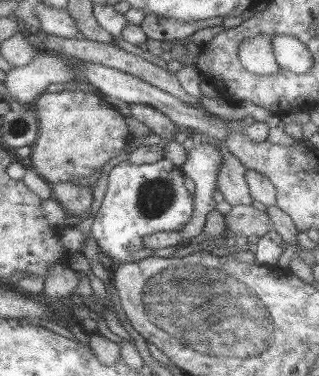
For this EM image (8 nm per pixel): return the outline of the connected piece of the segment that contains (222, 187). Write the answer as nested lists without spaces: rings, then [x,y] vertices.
[[[196,130],[193,136],[190,135],[190,138],[195,145],[201,144],[201,142],[204,144],[217,144],[222,149],[224,162],[220,169],[218,186],[219,190],[224,194],[225,200],[234,207],[238,205],[252,205],[255,198],[252,196],[251,186],[248,180],[248,171],[250,168],[232,152],[232,149],[226,144],[226,141],[198,130]]]

